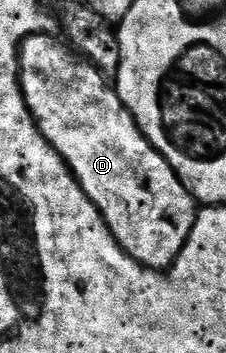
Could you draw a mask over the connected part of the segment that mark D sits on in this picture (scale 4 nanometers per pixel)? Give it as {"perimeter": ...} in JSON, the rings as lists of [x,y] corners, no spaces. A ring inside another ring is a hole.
{"perimeter":[[[50,32],[22,39],[18,51],[18,73],[30,115],[38,123],[38,131],[46,137],[48,144],[52,144],[54,151],[66,161],[66,167],[76,176],[88,200],[96,204],[122,251],[141,266],[165,272],[180,256],[198,219],[199,207],[168,160],[164,160],[161,152],[142,135],[136,120],[120,100],[117,89],[106,83],[109,82],[107,75],[93,62],[75,53],[65,41],[62,42],[57,42]]]}

